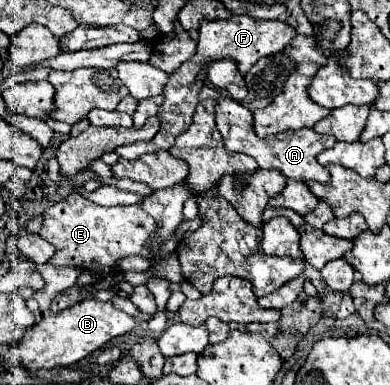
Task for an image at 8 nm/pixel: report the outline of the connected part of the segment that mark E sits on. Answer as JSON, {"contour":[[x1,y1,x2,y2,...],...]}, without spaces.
{"contour":[[71,192,63,202,53,204,49,210,43,212,43,226,39,230,39,236,43,240,47,240,49,244,55,246,55,256,49,260,49,264,53,266,73,266,73,268,81,268,81,270,89,270,97,276,107,276,119,258,123,256,147,256,145,244,147,240,155,234,155,222,153,218,149,218,149,214,143,212,141,206,99,206,91,200,87,200,85,196,81,196,79,192]]}

